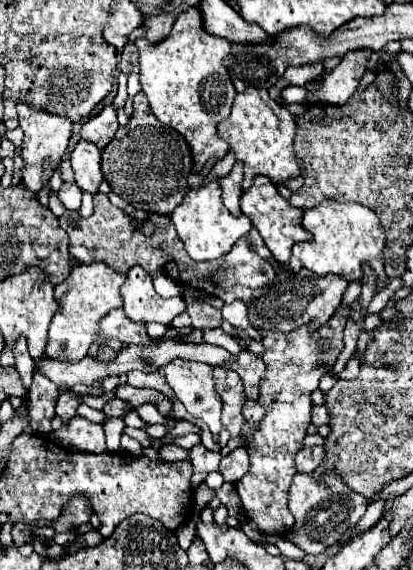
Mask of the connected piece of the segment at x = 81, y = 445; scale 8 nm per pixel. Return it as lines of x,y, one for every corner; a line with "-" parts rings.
74,416
68,420
66,428
58,428
50,432
58,442
68,448
74,446
82,452
104,452
106,450
106,440
104,440
104,430
102,424
94,424
82,416

